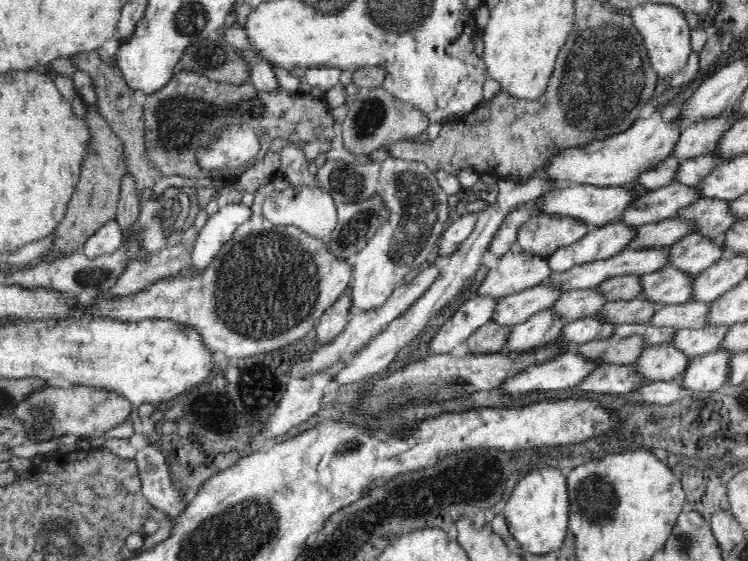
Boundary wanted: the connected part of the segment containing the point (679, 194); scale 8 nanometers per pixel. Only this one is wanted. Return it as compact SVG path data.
M676 180L668 186L646 191L640 200L636 200L624 212L622 221L641 227L646 223L676 217L680 210L692 206L700 199L704 199L702 187L698 189L698 185L688 185Z

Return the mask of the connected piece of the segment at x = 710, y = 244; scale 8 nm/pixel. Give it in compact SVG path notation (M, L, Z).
M700 231L684 238L678 244L672 244L670 265L676 265L684 271L700 273L710 266L714 266L720 258L729 256L730 250L726 250L726 241L723 236L710 237Z

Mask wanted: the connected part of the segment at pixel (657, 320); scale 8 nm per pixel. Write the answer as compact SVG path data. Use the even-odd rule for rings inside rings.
M702 300L661 305L649 322L658 326L674 326L676 330L684 327L702 328L708 325L710 310L712 303Z

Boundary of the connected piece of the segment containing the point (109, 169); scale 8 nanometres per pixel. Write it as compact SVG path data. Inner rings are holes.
M89 109L83 121L87 124L89 134L84 158L81 160L80 174L75 189L68 201L64 216L56 228L53 245L43 254L42 259L55 259L82 250L83 244L100 226L115 218L120 196L120 184L127 174L124 141L111 130L110 123L98 112Z

